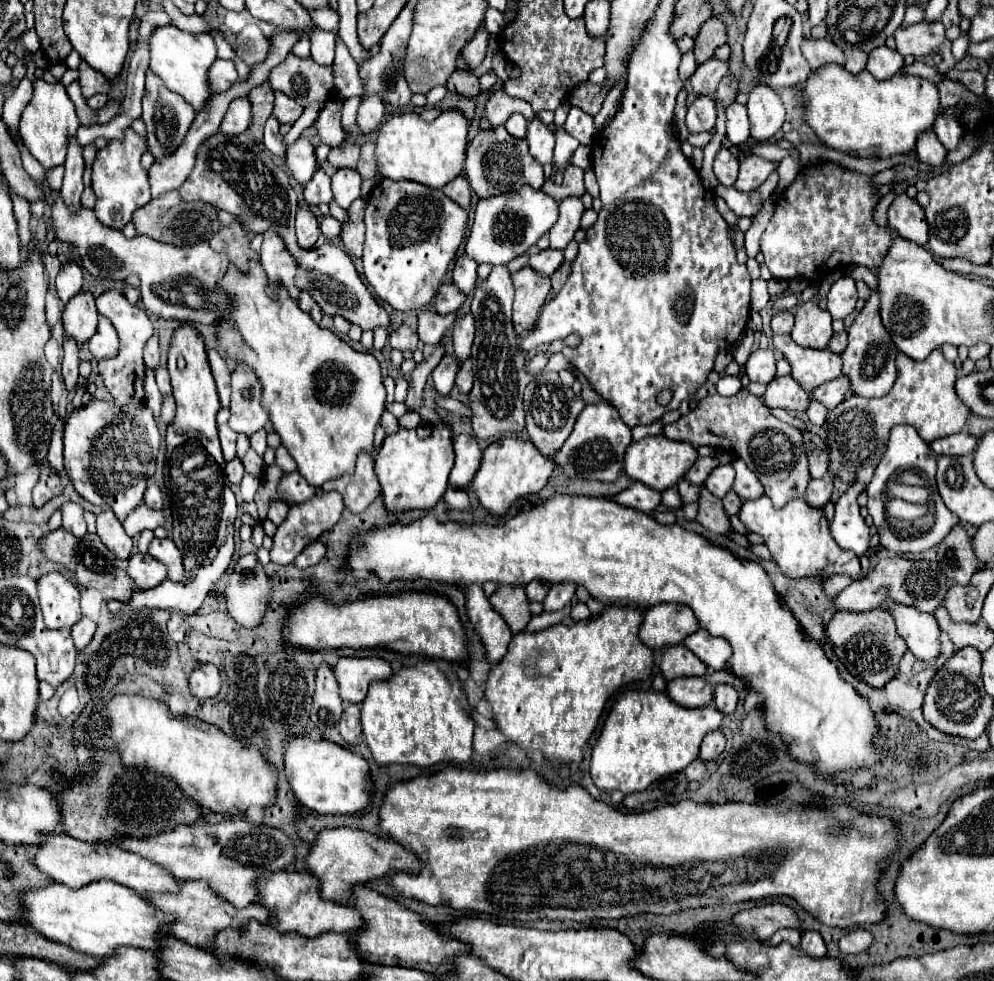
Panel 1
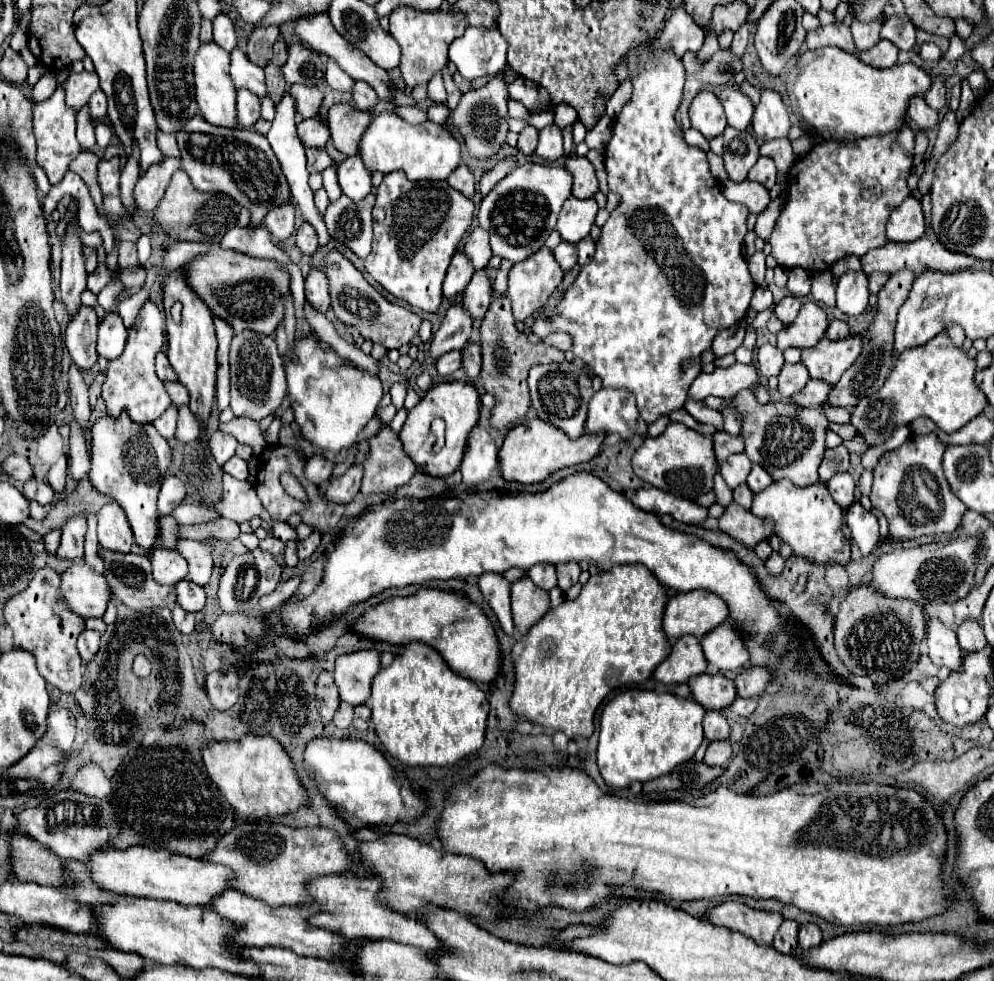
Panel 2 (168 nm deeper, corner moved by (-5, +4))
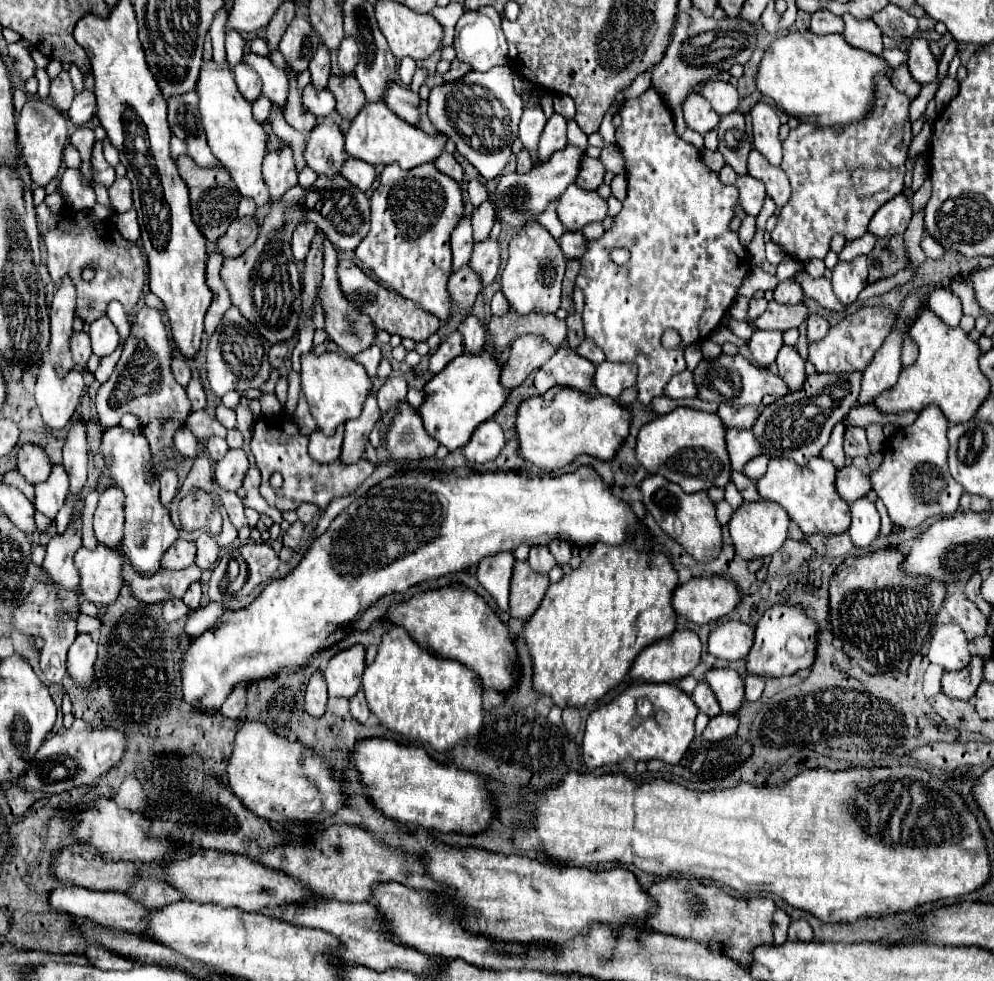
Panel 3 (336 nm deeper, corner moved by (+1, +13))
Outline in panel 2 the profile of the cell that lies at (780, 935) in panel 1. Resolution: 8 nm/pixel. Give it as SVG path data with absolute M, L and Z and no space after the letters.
M784 920L780 930L774 936L774 948L784 952L784 954L794 954L798 952L798 928L800 924L794 920Z

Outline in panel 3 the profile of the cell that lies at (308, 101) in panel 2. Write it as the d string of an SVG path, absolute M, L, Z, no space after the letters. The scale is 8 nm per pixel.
M320 43L318 47L318 53L314 55L314 59L310 61L310 73L312 73L312 85L316 89L324 89L326 87L326 81L330 77L330 51Z

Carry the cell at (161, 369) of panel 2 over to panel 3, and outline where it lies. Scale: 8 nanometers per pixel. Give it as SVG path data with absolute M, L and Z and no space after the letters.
M178 355L172 359L172 371L174 371L174 377L178 379L180 385L188 385L190 379L192 379L192 365L184 359L180 359Z

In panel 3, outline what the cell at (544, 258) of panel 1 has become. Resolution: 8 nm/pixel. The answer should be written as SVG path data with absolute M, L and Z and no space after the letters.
M580 231L578 233L564 233L558 243L560 243L566 259L580 259L582 253L586 251L586 239Z

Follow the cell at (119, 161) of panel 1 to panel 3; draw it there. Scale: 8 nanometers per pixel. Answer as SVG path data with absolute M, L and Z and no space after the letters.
M102 141L94 143L94 151L92 151L92 169L94 169L94 179L98 183L102 183L104 187L110 187L116 179L116 169L104 159L102 153Z

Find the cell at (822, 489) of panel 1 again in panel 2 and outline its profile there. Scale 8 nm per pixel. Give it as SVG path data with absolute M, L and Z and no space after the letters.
M844 472L844 474L834 474L834 476L826 482L826 486L828 486L828 492L832 494L834 502L840 504L842 508L848 508L848 506L854 502L856 482L854 482L854 478L852 478L848 472Z

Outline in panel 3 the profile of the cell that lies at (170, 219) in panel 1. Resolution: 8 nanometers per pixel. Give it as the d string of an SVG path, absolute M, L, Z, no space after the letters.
M180 155L176 159L176 163L178 163L180 177L186 181L188 189L190 189L194 223L200 227L200 231L204 233L204 237L210 243L218 241L218 237L222 237L222 233L226 233L230 221L236 219L236 207L242 199L238 189L234 189L234 181L230 179L228 173L224 173L224 169L198 169L194 165L194 161L190 161L188 155Z

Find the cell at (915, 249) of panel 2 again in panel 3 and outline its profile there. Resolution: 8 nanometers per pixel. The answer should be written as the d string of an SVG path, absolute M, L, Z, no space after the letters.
M866 233L864 237L850 241L850 243L838 253L838 261L850 261L850 259L856 259L856 257L860 257L860 255L868 255L870 249L874 247L874 243L876 243L876 237L874 237L872 233Z

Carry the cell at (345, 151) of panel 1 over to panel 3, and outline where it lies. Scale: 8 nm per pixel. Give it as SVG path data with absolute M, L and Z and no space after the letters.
M332 75L326 89L336 97L336 111L348 121L352 121L358 115L358 109L362 109L362 105L366 103L366 97L362 95L362 89L354 75Z

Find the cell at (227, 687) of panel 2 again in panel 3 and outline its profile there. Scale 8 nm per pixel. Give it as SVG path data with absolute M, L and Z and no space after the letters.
M238 685L234 687L232 695L226 699L226 703L220 707L220 713L224 717L230 717L230 719L238 719L242 709L246 707L246 685Z

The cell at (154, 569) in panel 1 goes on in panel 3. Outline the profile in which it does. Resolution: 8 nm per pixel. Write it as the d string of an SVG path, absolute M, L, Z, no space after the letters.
M178 539L162 557L162 567L164 569L186 569L194 565L196 557L196 545L194 541Z

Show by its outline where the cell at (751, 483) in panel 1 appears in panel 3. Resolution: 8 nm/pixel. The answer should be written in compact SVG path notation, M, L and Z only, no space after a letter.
M764 455L754 457L752 461L748 461L744 465L744 475L748 475L754 481L758 481L766 473L766 465L768 465L768 457L764 457Z

